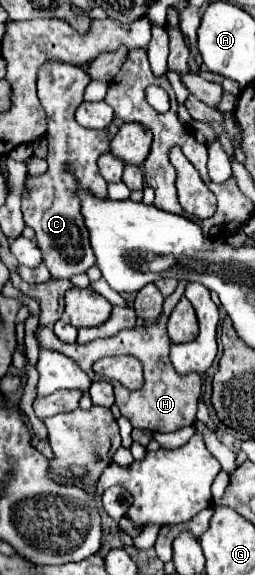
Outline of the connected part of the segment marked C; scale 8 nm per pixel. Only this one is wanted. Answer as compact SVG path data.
M66 62L42 64L38 70L38 98L48 118L48 172L42 176L26 176L22 188L22 212L30 228L36 230L38 248L42 250L44 262L52 278L72 278L74 274L86 272L96 264L96 256L90 246L88 228L80 214L78 192L88 190L98 198L108 198L108 184L98 172L98 158L110 150L106 130L82 128L74 120L78 104L82 104L84 88L90 76L78 66Z

